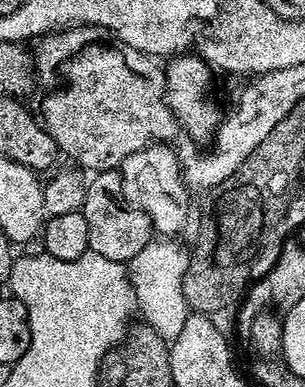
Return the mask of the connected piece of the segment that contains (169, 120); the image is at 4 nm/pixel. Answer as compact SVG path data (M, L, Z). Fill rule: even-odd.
M85 24L83 26L72 26L72 27L69 27L67 30L57 30L55 32L49 32L39 37L39 39L35 41L34 47L31 49L30 55L32 57L32 66L34 69L34 80L35 80L35 83L38 85L38 92L39 92L39 88L41 92L41 96L40 96L40 112L41 113L39 112L39 115L42 117L42 123L44 127L47 128L49 134L52 135L52 137L54 138L54 142L56 143L57 149L59 149L59 151L63 153L63 155L65 152L65 154L68 155L70 159L77 160L77 162L81 164L81 166L79 165L81 169L89 168L90 170L89 173L92 173L92 174L99 173L99 172L106 172L112 169L119 169L120 164L130 154L134 154L138 150L147 148L148 145L153 142L172 142L172 139L174 139L176 136L176 132L178 136L178 121L176 119L176 115L173 114L173 112L169 110L168 102L164 98L164 74L163 74L161 65L159 66L156 65L159 63L157 63L157 61L153 59L153 57L148 56L145 52L139 52L138 50L134 50L134 46L130 46L126 42L122 42L121 40L119 40L117 36L114 36L112 35L112 33L107 32L104 28L99 28L98 26L94 26L93 24Z

